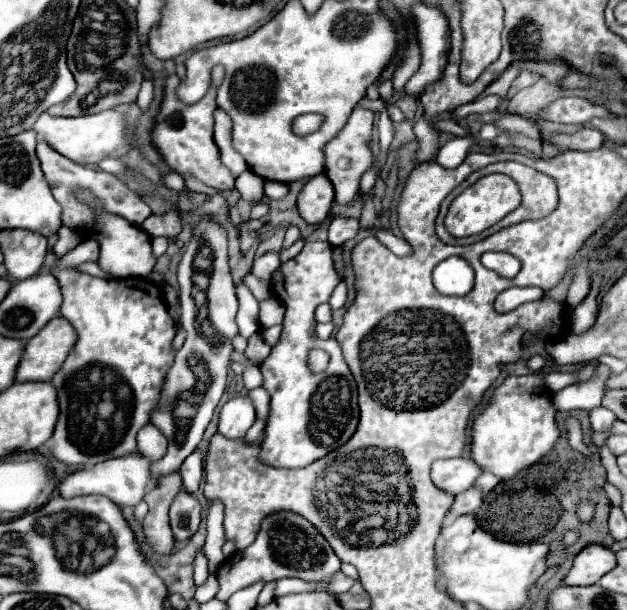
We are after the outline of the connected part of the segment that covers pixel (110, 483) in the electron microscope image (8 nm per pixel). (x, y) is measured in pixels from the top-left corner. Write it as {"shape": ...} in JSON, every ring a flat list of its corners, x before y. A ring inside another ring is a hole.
{"shape":[[135,450,127,456,105,460,105,462,99,462,95,466,85,466,83,470,77,470,77,472,65,476,63,482,59,484,59,494,63,498,101,494,101,496,107,496,109,500,113,500,119,506,137,506,143,500,145,490,151,482,149,476,147,476,147,468,149,468,149,460,143,458,143,454,139,454]]}

